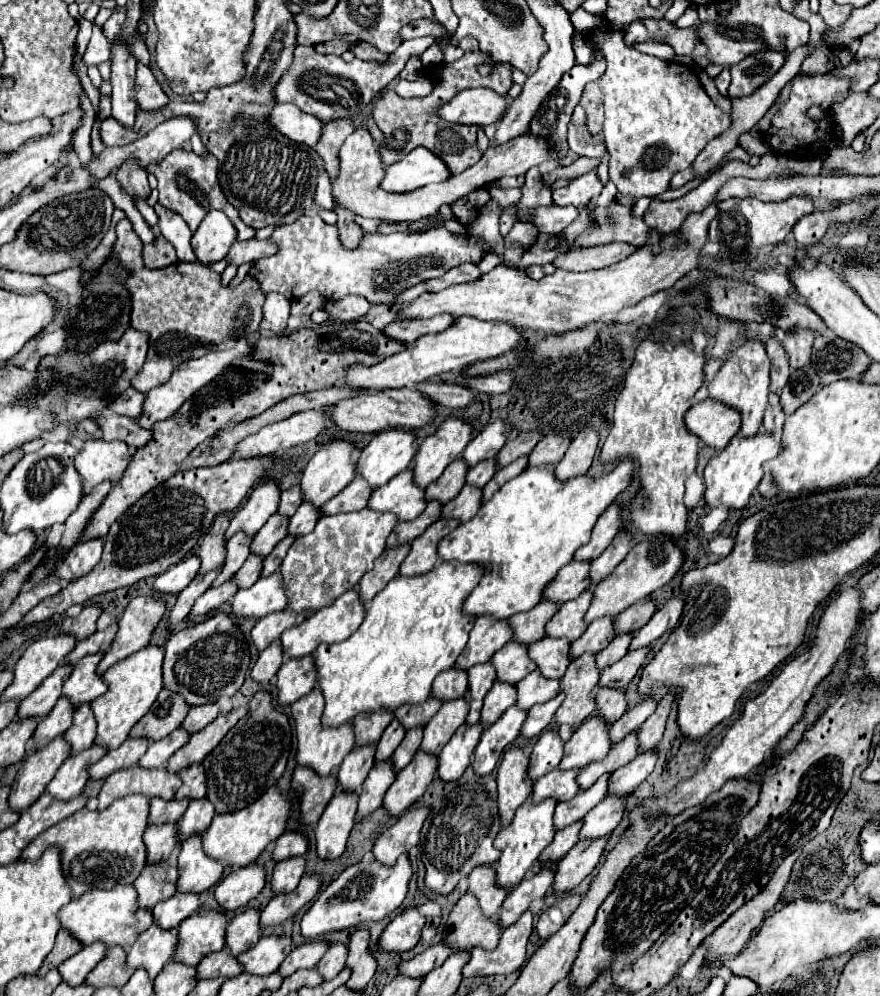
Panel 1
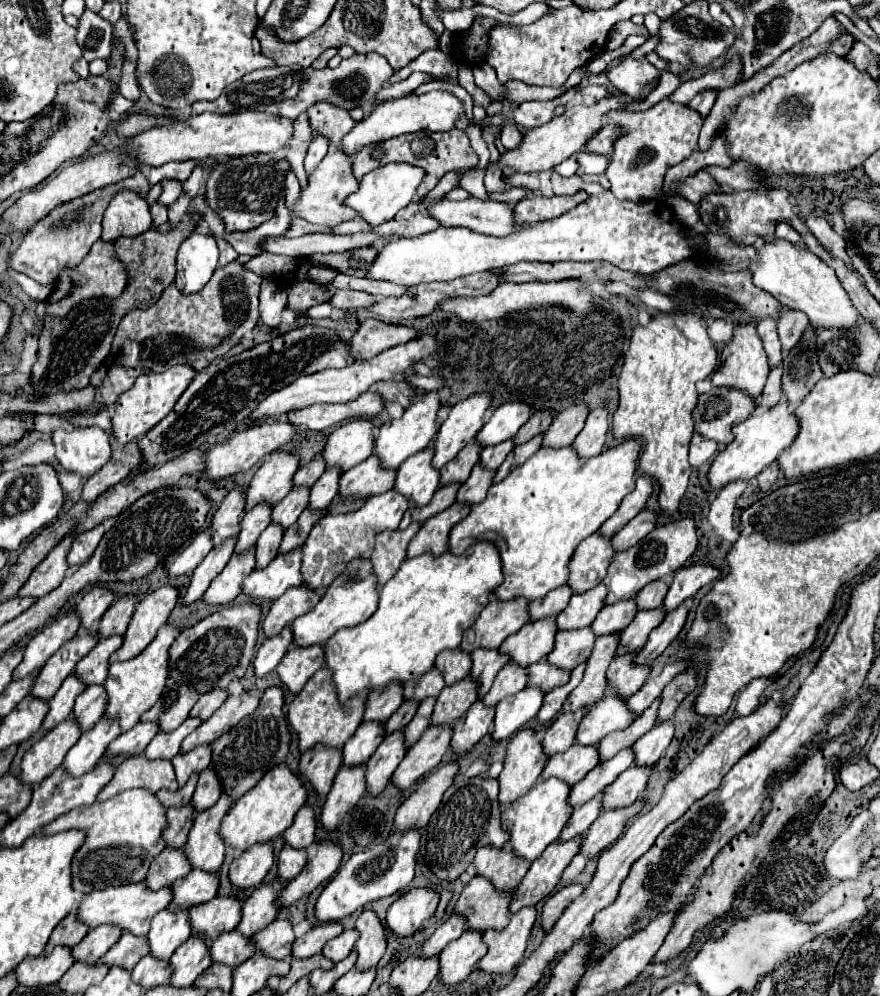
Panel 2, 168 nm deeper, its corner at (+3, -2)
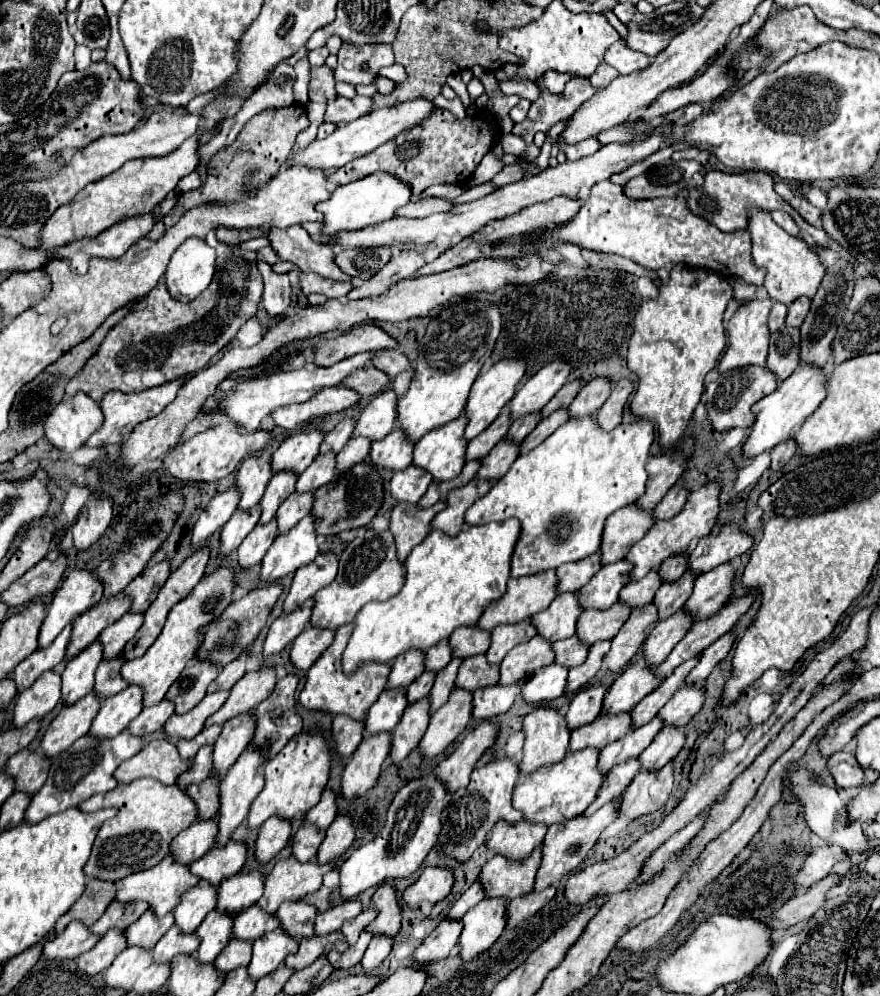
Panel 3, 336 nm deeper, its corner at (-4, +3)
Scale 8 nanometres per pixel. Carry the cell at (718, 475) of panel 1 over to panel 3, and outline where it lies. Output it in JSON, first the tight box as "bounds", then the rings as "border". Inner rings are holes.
{"bounds":[743,365,825,459],"border":[[[799,365],[791,377],[787,377],[771,395],[757,401],[751,411],[755,415],[755,423],[751,427],[751,433],[743,445],[743,457],[753,459],[763,451],[771,451],[779,443],[785,443],[793,437],[793,431],[797,431],[811,413],[819,407],[819,403],[825,399],[825,375],[813,367],[813,365]]]}

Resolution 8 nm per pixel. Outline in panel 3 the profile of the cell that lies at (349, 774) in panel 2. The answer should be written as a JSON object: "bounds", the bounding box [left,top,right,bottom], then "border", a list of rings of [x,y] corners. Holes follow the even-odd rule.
{"bounds":[341,733,391,799],"border":[[[377,733],[363,737],[357,751],[349,757],[343,769],[341,793],[345,799],[357,799],[377,783],[381,765],[389,755],[389,747],[391,747],[391,733]]]}

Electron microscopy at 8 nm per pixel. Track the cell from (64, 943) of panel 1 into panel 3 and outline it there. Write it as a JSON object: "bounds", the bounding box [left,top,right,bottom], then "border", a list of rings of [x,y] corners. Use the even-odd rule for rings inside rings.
{"bounds":[55,879,115,935],"border":[[[99,879],[89,881],[79,901],[63,917],[59,917],[55,925],[55,933],[59,935],[71,921],[83,921],[83,925],[91,927],[105,913],[113,897],[115,897],[115,883],[99,881]]]}

